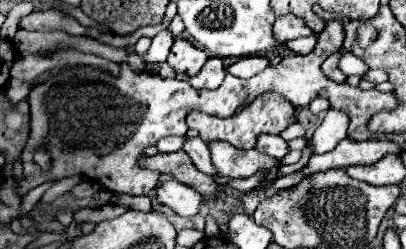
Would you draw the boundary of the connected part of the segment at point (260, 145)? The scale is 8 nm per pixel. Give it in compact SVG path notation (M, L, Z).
M261 135L257 139L257 151L261 153L267 153L275 159L283 159L287 153L289 153L289 145L287 141L283 141L279 135Z

